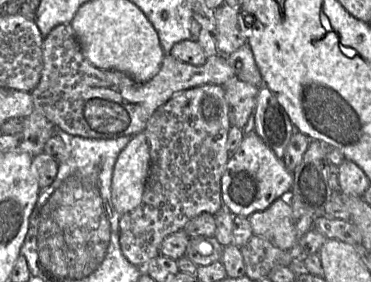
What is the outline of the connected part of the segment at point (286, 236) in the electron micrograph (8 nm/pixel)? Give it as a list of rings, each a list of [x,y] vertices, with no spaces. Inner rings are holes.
[[[281,198],[265,210],[251,214],[249,221],[254,235],[265,238],[282,250],[290,250],[298,240],[292,208]]]

